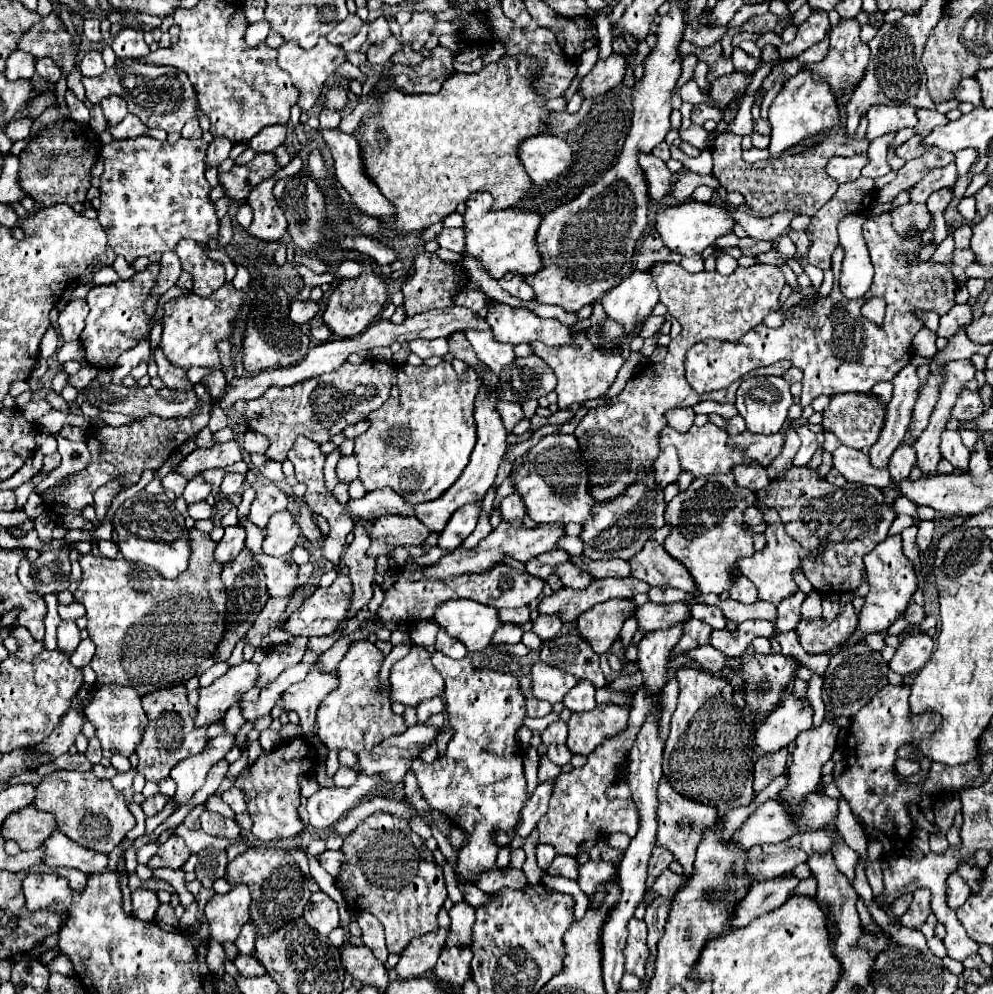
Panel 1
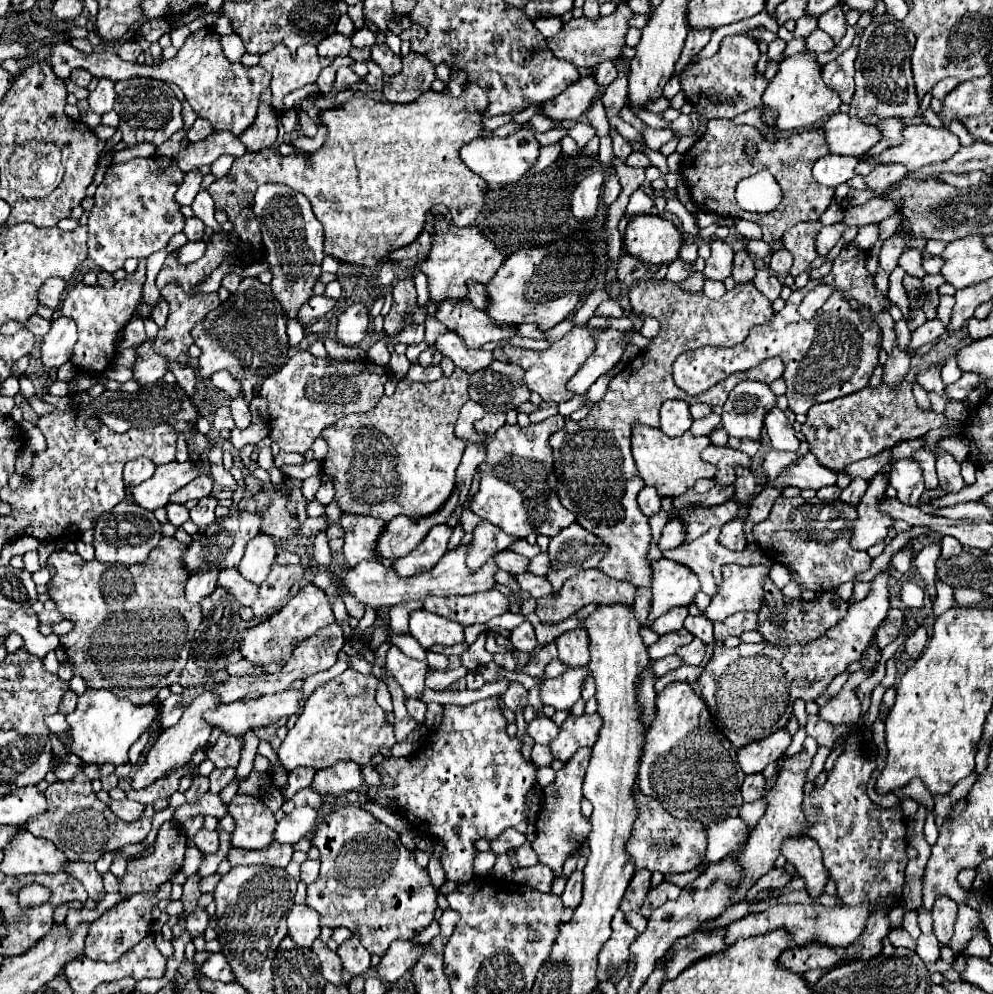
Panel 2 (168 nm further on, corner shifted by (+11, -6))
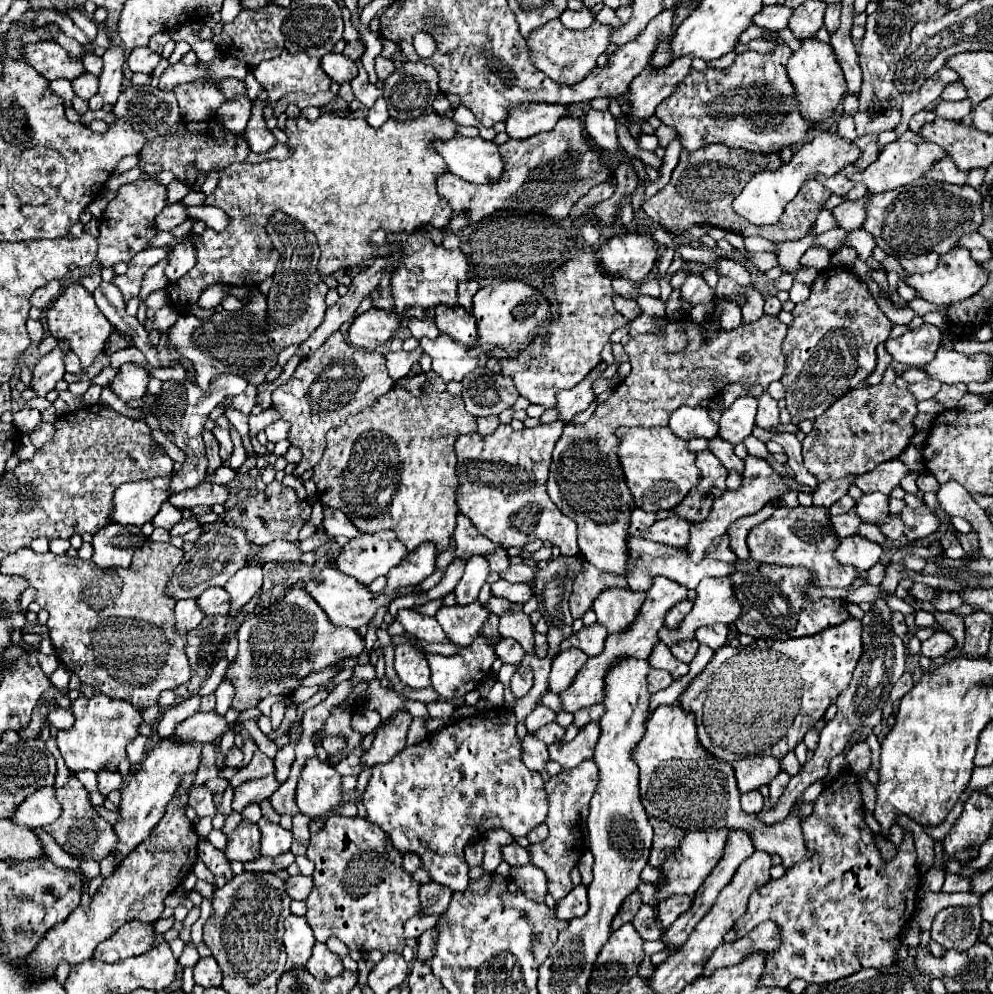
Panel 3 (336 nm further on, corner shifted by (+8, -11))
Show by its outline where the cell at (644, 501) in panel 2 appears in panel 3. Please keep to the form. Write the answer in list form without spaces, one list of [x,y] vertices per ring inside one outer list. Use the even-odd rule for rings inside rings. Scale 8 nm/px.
[[[634,508],[632,520],[630,520],[630,536],[642,536],[642,532],[646,532],[646,528],[656,520],[658,520],[656,512],[646,512],[642,508]]]

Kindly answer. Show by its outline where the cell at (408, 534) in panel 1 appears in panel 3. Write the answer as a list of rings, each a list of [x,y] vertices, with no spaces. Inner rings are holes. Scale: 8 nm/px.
[[[324,506],[324,528],[330,536],[340,536],[344,534],[346,538],[356,538],[360,536],[358,528],[354,528],[354,524],[350,524],[350,518],[334,508]]]

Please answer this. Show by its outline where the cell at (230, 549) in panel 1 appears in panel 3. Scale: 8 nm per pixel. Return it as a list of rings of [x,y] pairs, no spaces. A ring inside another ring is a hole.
[[[178,600],[176,602],[176,628],[194,630],[202,622],[202,612],[198,612],[198,600]]]

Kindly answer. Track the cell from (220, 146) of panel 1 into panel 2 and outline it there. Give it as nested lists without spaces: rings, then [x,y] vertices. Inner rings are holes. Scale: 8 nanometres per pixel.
[[[199,169],[189,171],[189,173],[185,175],[185,179],[183,179],[183,183],[179,185],[177,193],[175,193],[175,201],[177,201],[179,205],[191,205],[193,199],[195,199],[195,195],[199,193],[201,179],[203,179],[203,175],[199,173]]]

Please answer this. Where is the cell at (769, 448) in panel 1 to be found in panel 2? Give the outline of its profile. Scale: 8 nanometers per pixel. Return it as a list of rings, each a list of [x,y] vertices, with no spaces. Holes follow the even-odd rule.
[[[709,445],[703,453],[701,459],[711,463],[717,473],[713,477],[713,481],[717,485],[731,485],[735,481],[735,465],[745,465],[749,467],[749,455],[731,447],[717,447],[717,445]]]

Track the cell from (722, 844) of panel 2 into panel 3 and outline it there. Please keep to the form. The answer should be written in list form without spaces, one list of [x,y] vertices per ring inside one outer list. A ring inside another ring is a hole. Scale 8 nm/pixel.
[[[710,828],[710,830],[692,830],[692,832],[688,832],[688,836],[680,844],[680,850],[674,852],[672,856],[668,856],[666,864],[660,868],[666,876],[666,882],[660,884],[658,900],[664,900],[664,898],[674,896],[674,894],[692,896],[702,886],[702,880],[706,880],[706,876],[712,872],[714,864],[718,864],[718,860],[722,858],[728,834],[730,834],[728,828],[720,828],[720,830]]]

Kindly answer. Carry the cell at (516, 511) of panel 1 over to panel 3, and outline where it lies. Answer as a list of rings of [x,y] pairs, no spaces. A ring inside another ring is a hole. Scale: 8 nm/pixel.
[[[474,554],[470,556],[470,560],[466,562],[466,570],[462,580],[456,586],[456,602],[460,606],[470,604],[478,598],[480,588],[486,584],[486,576],[488,576],[488,560],[482,554]]]

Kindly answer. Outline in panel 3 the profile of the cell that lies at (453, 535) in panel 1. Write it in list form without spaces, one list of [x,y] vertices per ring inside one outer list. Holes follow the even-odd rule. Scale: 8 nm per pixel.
[[[420,544],[418,552],[410,552],[402,558],[398,566],[392,568],[388,574],[386,590],[396,590],[402,586],[416,586],[422,580],[426,580],[436,570],[436,556],[434,556],[434,544]]]

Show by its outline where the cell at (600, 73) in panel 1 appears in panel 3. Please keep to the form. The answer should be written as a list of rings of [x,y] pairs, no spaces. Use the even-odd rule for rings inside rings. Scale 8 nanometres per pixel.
[[[520,104],[506,120],[506,134],[510,138],[528,138],[538,132],[554,128],[562,118],[570,116],[570,108],[562,104]]]

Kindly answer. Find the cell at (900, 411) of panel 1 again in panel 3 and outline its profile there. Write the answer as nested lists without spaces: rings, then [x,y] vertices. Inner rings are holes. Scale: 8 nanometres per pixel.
[[[850,508],[846,514],[832,516],[830,520],[832,520],[832,528],[834,528],[834,532],[836,532],[836,536],[838,536],[840,540],[846,538],[846,536],[852,536],[852,534],[858,530],[858,526],[862,524],[862,520],[860,520],[858,514],[854,512],[854,508]]]

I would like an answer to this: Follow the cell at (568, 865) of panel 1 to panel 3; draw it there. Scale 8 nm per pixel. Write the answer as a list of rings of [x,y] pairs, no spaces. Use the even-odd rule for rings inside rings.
[[[532,864],[510,868],[510,878],[514,880],[514,884],[518,884],[518,888],[530,900],[544,902],[544,896],[548,894],[546,892],[546,874],[540,868],[534,868]]]

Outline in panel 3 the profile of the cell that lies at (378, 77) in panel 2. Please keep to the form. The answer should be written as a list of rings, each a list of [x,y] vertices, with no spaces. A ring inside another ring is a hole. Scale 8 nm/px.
[[[378,98],[376,104],[368,110],[366,122],[368,122],[370,126],[378,128],[378,126],[382,126],[386,120],[388,120],[388,108],[386,108],[386,102],[384,102],[384,98]]]

